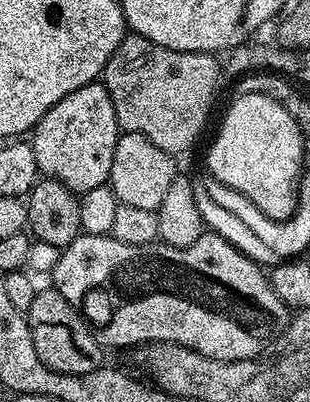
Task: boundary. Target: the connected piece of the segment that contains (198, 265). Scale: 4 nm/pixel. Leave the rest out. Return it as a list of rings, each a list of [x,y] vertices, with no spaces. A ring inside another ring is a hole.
[[[203,232],[196,240],[196,244],[188,244],[184,248],[176,248],[165,244],[133,246],[132,244],[124,244],[112,236],[81,233],[76,240],[72,240],[70,246],[61,251],[58,263],[53,268],[52,278],[54,278],[53,289],[57,290],[60,296],[64,296],[64,300],[68,300],[82,311],[82,317],[96,331],[98,342],[104,348],[110,348],[110,346],[138,346],[141,342],[146,342],[145,344],[173,344],[186,346],[212,360],[224,360],[225,362],[248,360],[249,358],[259,357],[286,329],[292,317],[291,311],[282,303],[280,296],[276,296],[267,271],[238,251],[224,237],[211,232]]]

